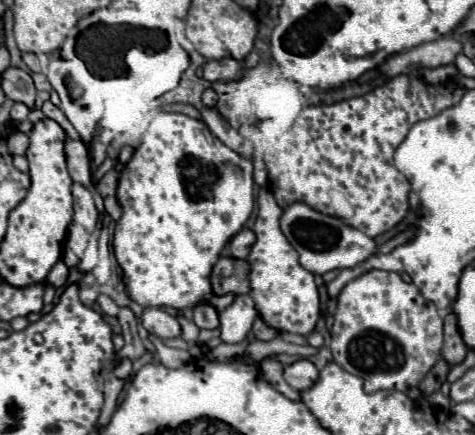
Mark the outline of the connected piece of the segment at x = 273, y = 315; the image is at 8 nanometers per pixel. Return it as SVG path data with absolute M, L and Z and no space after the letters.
M261 188L257 196L259 216L253 226L257 234L257 242L253 244L247 260L251 264L251 296L257 302L257 310L263 322L275 330L285 330L293 334L307 336L313 332L319 320L319 293L313 280L313 274L299 264L297 250L285 240L285 234L279 228L281 208L275 202L269 188Z

